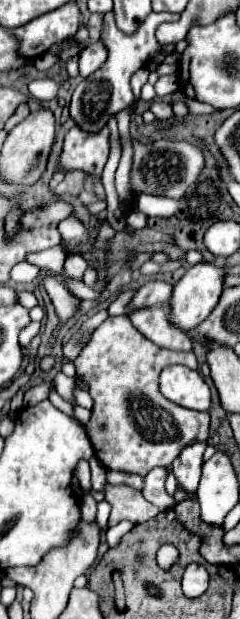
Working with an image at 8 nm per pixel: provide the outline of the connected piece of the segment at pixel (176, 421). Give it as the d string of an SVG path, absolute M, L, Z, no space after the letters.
M108 316L94 330L90 342L74 360L74 364L76 364L76 372L88 382L90 386L88 392L94 398L92 420L88 422L88 432L94 446L94 454L106 468L146 476L156 466L170 466L174 458L180 454L180 450L184 450L184 446L190 446L192 442L208 440L208 424L210 424L208 412L186 410L178 404L168 402L158 392L158 376L162 368L166 368L168 364L198 366L194 352L174 352L174 350L160 348L148 338L144 338L126 316Z

